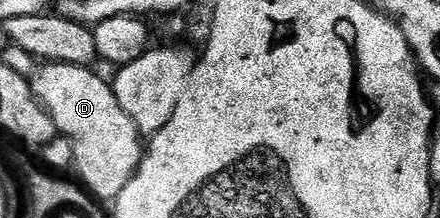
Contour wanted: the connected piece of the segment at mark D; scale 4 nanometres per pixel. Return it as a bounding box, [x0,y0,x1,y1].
[33,63,145,201]

